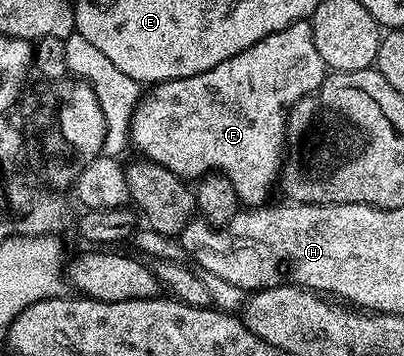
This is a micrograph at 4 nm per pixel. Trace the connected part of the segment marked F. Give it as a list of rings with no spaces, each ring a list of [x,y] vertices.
[[[310,20],[298,21],[281,31],[277,31],[273,35],[269,35],[265,39],[261,39],[257,43],[253,43],[253,47],[241,51],[241,55],[233,55],[233,59],[225,59],[225,63],[217,63],[217,67],[213,67],[201,75],[182,77],[176,81],[163,81],[159,85],[150,86],[140,96],[139,106],[133,111],[131,135],[129,138],[130,148],[132,150],[135,148],[137,151],[135,153],[140,158],[147,158],[153,163],[160,164],[161,167],[168,168],[169,171],[184,179],[190,179],[190,177],[202,179],[212,171],[222,173],[229,179],[229,183],[233,183],[239,200],[244,206],[262,206],[268,200],[266,197],[270,195],[271,188],[275,185],[275,180],[278,177],[280,180],[281,177],[281,170],[285,160],[285,138],[287,136],[287,114],[289,107],[298,103],[302,97],[314,93],[328,72],[327,64],[324,63],[321,59],[321,54],[317,51],[317,43],[313,43],[313,31],[311,30]]]

